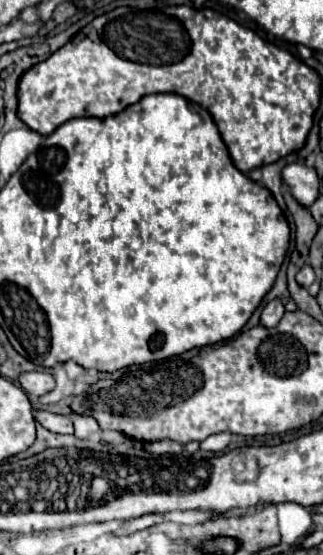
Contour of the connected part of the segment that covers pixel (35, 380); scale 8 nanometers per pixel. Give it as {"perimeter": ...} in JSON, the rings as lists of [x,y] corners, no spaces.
{"perimeter":[[[23,372],[19,376],[21,388],[29,396],[43,396],[55,388],[55,378],[49,372]]]}

